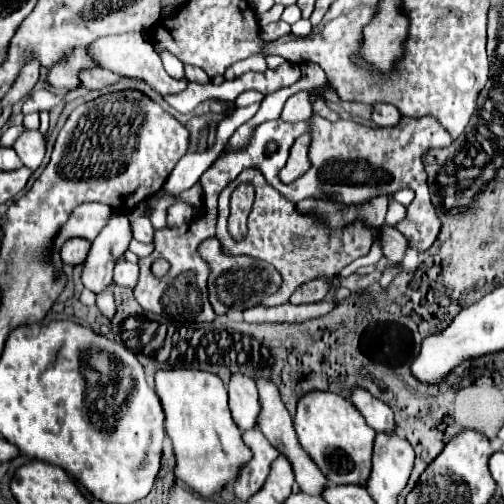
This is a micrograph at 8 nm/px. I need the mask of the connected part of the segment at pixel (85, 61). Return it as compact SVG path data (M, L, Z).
M88 47L76 49L74 55L62 63L54 65L48 73L48 81L52 87L64 87L64 89L76 89L78 87L78 71L84 67L92 67L94 61L88 57Z

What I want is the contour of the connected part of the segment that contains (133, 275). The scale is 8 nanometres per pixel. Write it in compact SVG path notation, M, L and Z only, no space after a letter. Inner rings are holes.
M120 261L114 267L114 283L116 285L124 285L124 287L136 287L136 279L138 279L138 265L130 263L130 261Z

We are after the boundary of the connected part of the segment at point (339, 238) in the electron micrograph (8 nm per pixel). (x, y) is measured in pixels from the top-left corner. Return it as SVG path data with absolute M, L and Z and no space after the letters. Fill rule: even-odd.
M250 167L242 171L232 183L228 183L228 187L224 187L220 193L216 239L222 243L224 255L250 255L274 265L280 271L282 287L274 295L262 299L264 307L272 307L278 303L288 303L290 295L300 283L324 275L334 275L342 271L346 265L350 265L354 259L368 255L374 243L374 229L362 223L360 219L346 225L344 229L330 229L326 221L322 221L320 217L302 215L294 203L290 203L286 197L282 197L274 187L266 183L266 179L258 169ZM242 181L250 181L256 187L256 199L254 199L254 209L248 217L248 235L244 237L244 241L236 243L226 231L226 223L230 217L230 195L236 189L236 185Z

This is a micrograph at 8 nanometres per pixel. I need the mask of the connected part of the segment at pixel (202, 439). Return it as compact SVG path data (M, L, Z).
M182 369L158 371L156 373L156 395L160 397L160 403L166 415L166 431L174 443L176 479L190 485L202 497L212 497L214 493L228 487L234 477L238 479L238 471L242 471L240 467L244 467L246 461L250 461L250 449L242 443L242 429L234 423L230 415L228 391L222 379L206 371L182 371Z

